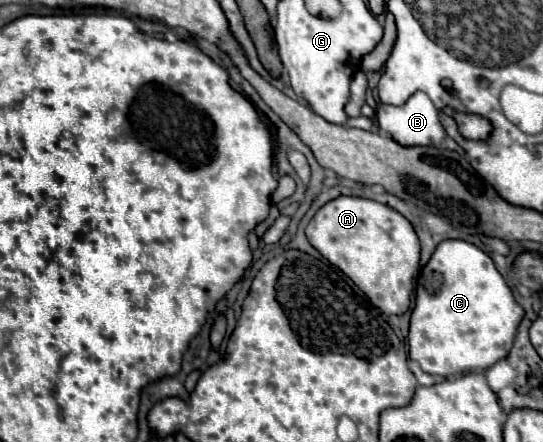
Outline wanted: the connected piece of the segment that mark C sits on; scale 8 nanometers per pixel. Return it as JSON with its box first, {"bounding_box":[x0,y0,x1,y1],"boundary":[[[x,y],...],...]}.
{"bounding_box":[409,240,525,376],"boundary":[[[443,240],[421,270],[421,276],[431,274],[429,288],[433,288],[433,294],[425,290],[421,278],[409,328],[409,354],[419,358],[421,370],[449,376],[485,370],[503,360],[513,346],[525,310],[515,302],[493,260],[471,242]]]}

